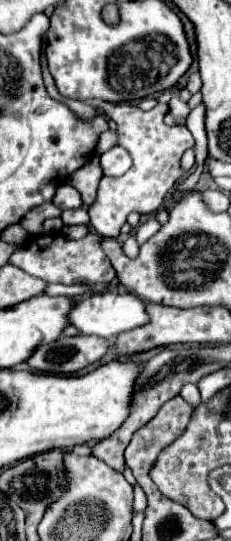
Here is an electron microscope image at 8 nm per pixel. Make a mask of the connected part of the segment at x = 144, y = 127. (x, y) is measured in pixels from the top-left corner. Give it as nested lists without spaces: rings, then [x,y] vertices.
[[[130,102],[122,104],[102,104],[102,110],[108,118],[118,124],[118,142],[124,146],[132,156],[132,168],[118,178],[103,176],[101,179],[96,200],[88,206],[90,226],[104,238],[118,238],[122,224],[130,212],[138,214],[154,214],[166,194],[172,190],[178,178],[184,176],[180,170],[182,154],[194,146],[194,138],[186,126],[166,126],[164,116],[168,114],[166,104],[158,104],[150,112],[140,110]]]

